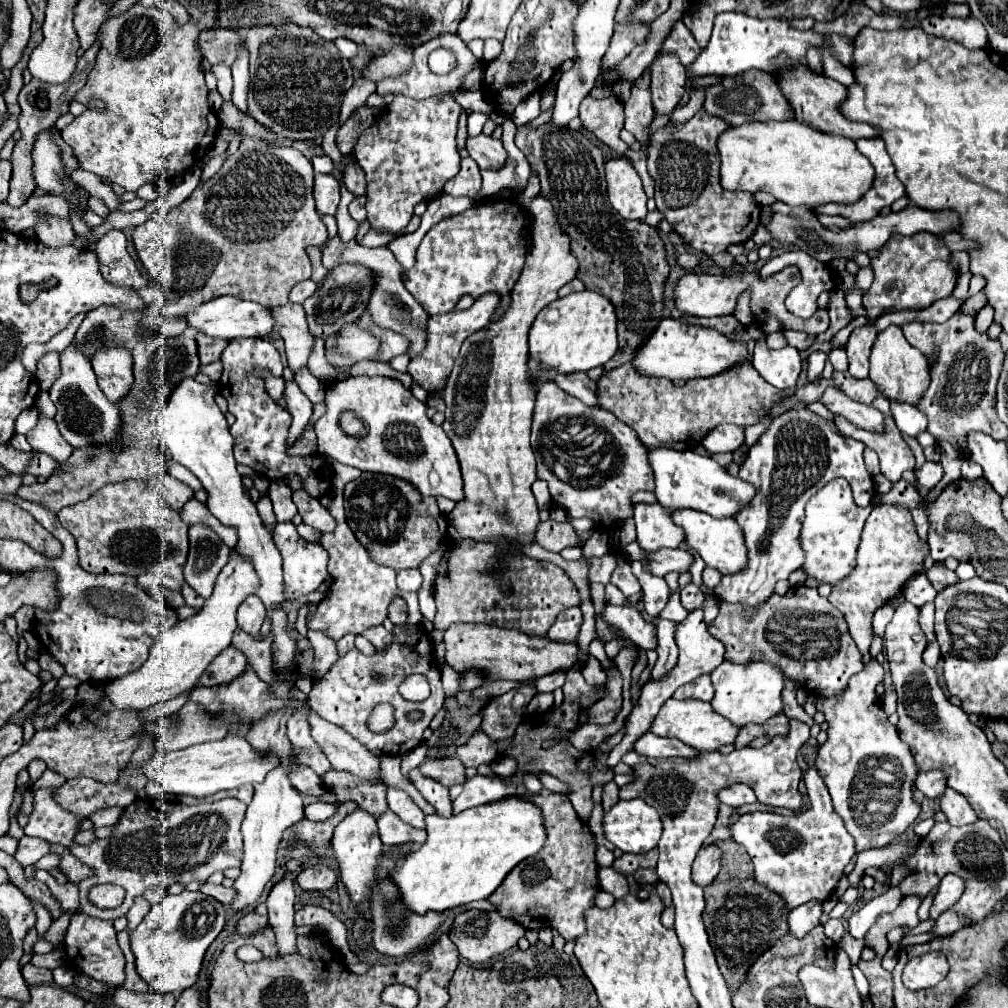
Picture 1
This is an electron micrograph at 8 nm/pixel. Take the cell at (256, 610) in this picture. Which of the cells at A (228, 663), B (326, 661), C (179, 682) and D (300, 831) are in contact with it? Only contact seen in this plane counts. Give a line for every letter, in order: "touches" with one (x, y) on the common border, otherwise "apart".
A: apart
B: apart
C: touches (238, 608)
D: apart

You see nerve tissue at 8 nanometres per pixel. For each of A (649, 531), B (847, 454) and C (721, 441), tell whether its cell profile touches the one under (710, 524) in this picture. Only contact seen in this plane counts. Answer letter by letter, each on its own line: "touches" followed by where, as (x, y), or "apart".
A: touches (678, 525)
B: touches (746, 549)
C: apart

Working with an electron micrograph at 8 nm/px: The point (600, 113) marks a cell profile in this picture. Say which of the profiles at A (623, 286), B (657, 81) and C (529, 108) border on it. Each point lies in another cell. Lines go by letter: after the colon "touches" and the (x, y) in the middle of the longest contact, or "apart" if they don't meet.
A: touches (590, 135)
B: apart
C: apart

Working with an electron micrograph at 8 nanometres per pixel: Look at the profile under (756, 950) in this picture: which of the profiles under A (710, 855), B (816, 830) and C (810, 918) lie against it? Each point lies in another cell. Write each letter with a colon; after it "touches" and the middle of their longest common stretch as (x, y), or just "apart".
A: touches (720, 863)
B: touches (755, 880)
C: touches (786, 922)

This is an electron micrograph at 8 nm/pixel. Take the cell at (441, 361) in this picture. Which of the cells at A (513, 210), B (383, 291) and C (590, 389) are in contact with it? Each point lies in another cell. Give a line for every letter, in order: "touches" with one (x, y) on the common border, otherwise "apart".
A: touches (488, 293)
B: touches (425, 339)
C: apart

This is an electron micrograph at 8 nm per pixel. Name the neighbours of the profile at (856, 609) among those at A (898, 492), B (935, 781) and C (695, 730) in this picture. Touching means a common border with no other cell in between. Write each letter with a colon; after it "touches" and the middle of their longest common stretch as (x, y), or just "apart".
A: touches (893, 504)
B: apart
C: apart

